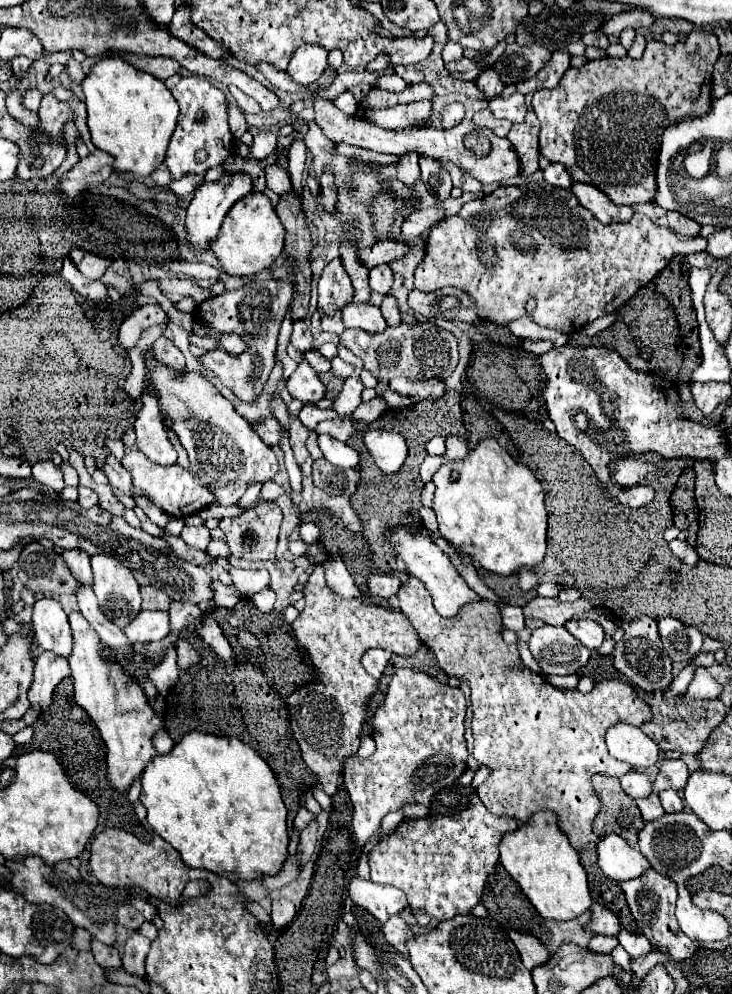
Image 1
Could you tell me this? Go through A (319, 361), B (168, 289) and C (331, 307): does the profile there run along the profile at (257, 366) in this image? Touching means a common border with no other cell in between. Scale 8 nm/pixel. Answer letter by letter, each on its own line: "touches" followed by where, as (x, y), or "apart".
A: apart
B: touches (204, 301)
C: apart

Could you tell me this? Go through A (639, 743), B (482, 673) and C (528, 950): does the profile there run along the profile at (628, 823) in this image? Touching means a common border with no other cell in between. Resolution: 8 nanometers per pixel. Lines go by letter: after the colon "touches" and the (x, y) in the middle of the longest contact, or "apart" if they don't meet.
A: apart
B: touches (598, 799)
C: apart

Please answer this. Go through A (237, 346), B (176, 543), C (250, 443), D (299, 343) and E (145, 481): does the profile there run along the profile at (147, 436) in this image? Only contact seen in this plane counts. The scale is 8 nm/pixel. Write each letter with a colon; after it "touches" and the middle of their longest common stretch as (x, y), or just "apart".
A: apart
B: apart
C: touches (157, 408)
D: apart
E: touches (152, 459)

